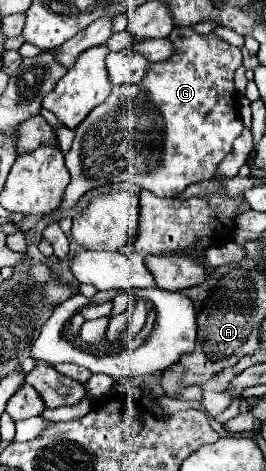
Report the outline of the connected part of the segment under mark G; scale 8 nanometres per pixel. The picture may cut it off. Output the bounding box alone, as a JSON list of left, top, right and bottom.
[61,27,243,209]

